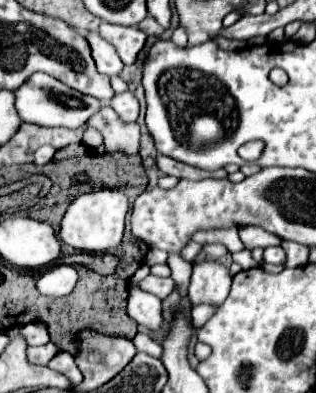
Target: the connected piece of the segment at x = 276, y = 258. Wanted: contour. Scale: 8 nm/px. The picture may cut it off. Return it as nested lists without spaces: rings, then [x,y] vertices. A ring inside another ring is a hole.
[[[267,247],[263,259],[265,263],[285,263],[285,251],[283,247]]]

